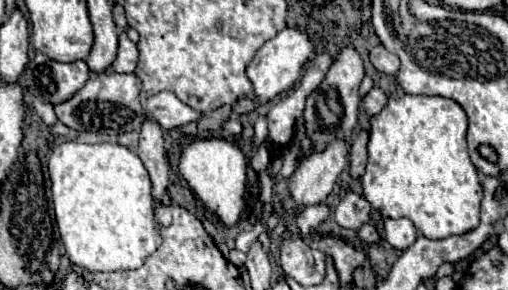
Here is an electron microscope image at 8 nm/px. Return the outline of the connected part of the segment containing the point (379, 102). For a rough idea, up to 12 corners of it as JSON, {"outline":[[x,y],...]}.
{"outline":[[372,87],[364,97],[368,115],[376,115],[386,105],[388,95]]}

